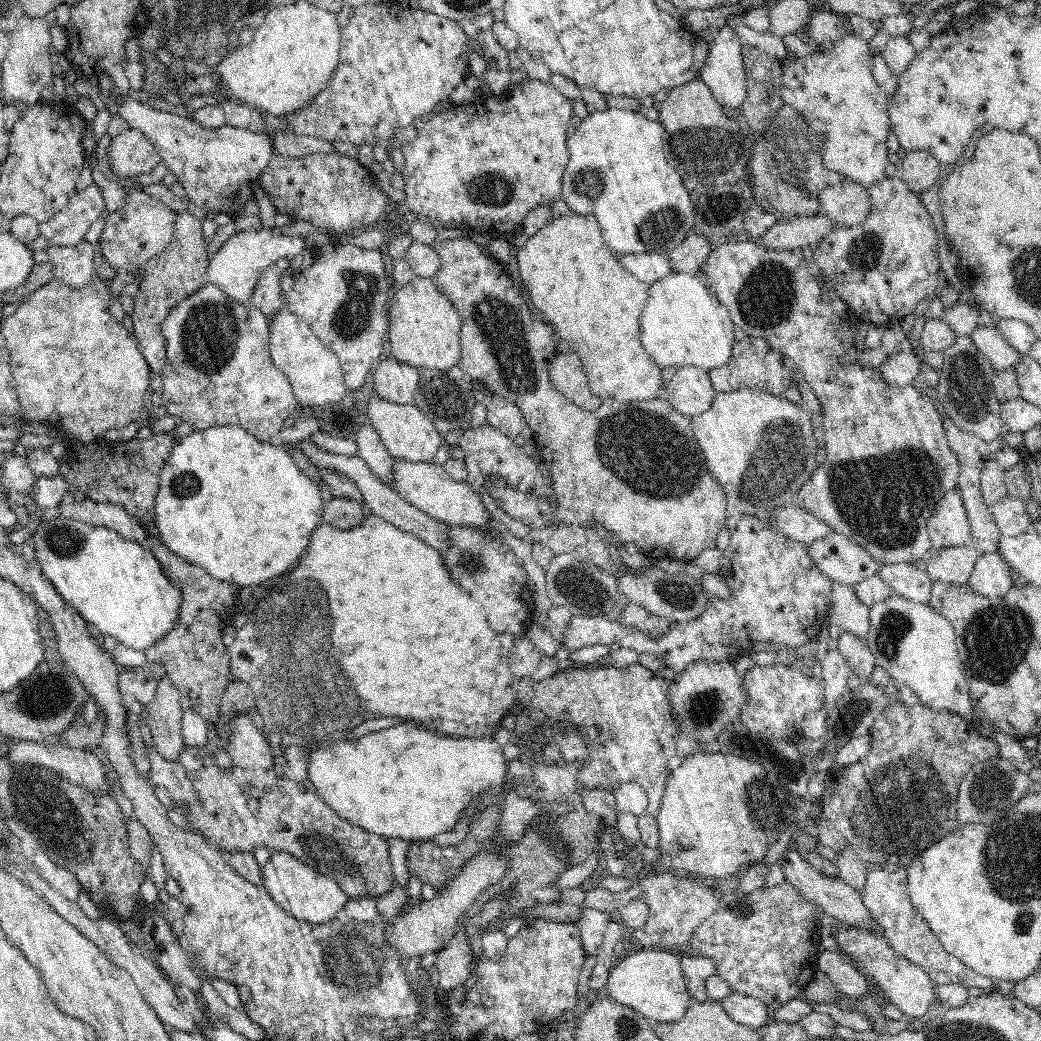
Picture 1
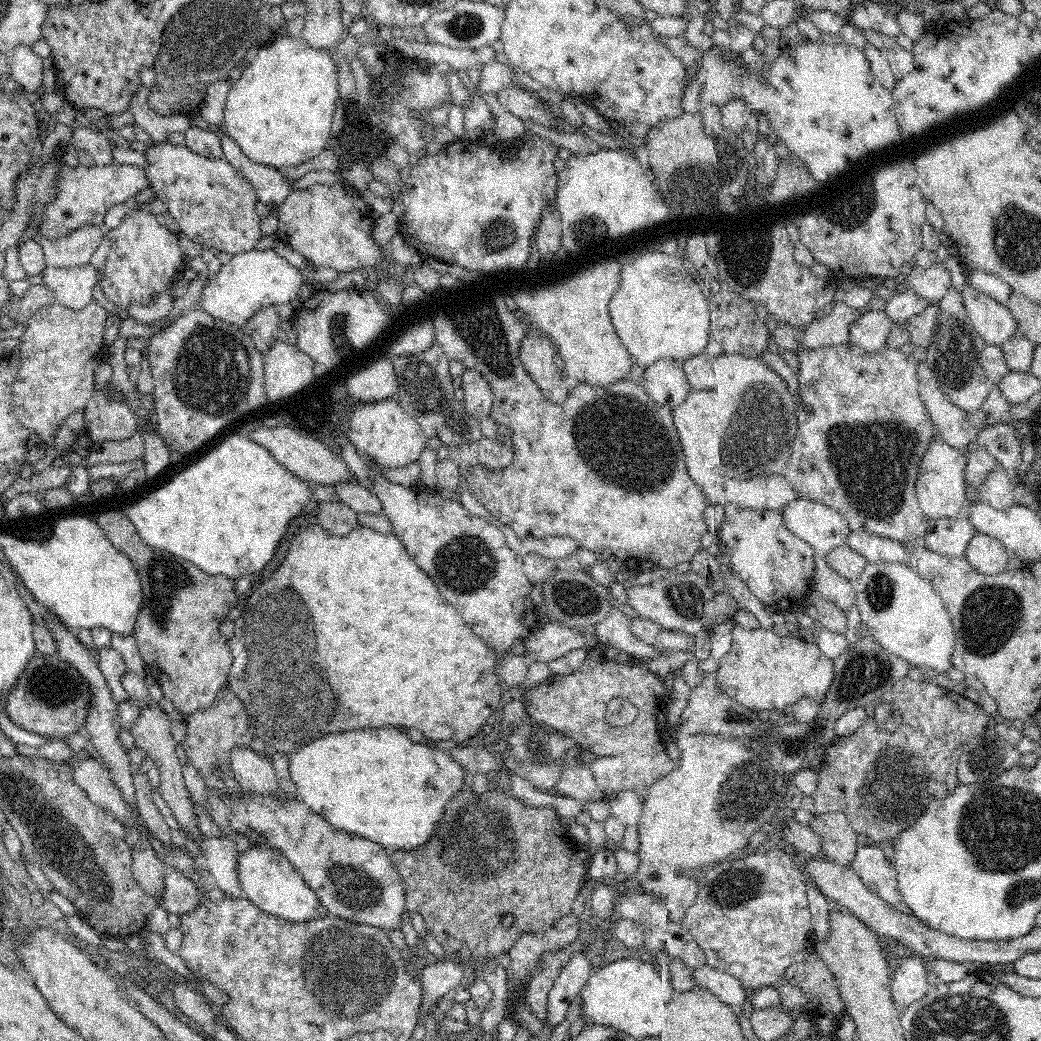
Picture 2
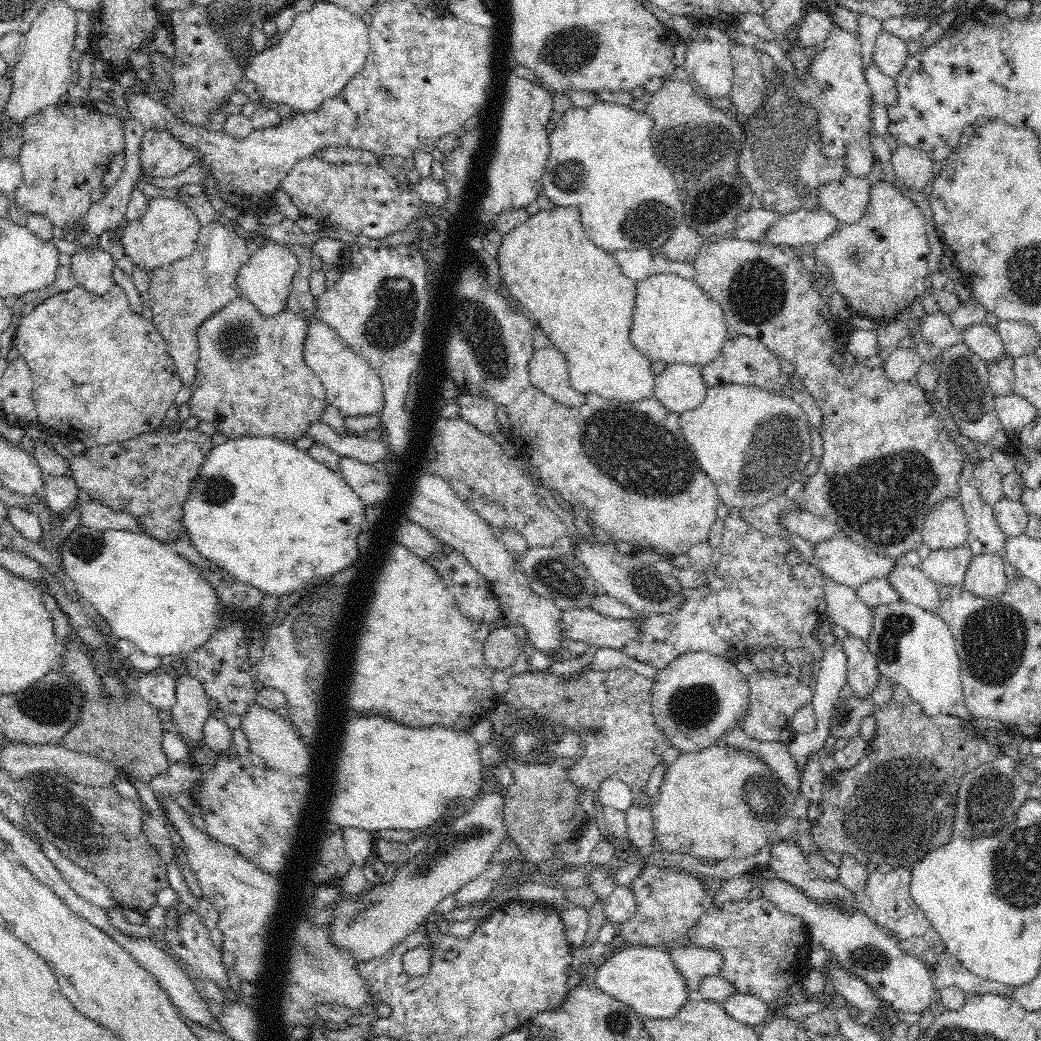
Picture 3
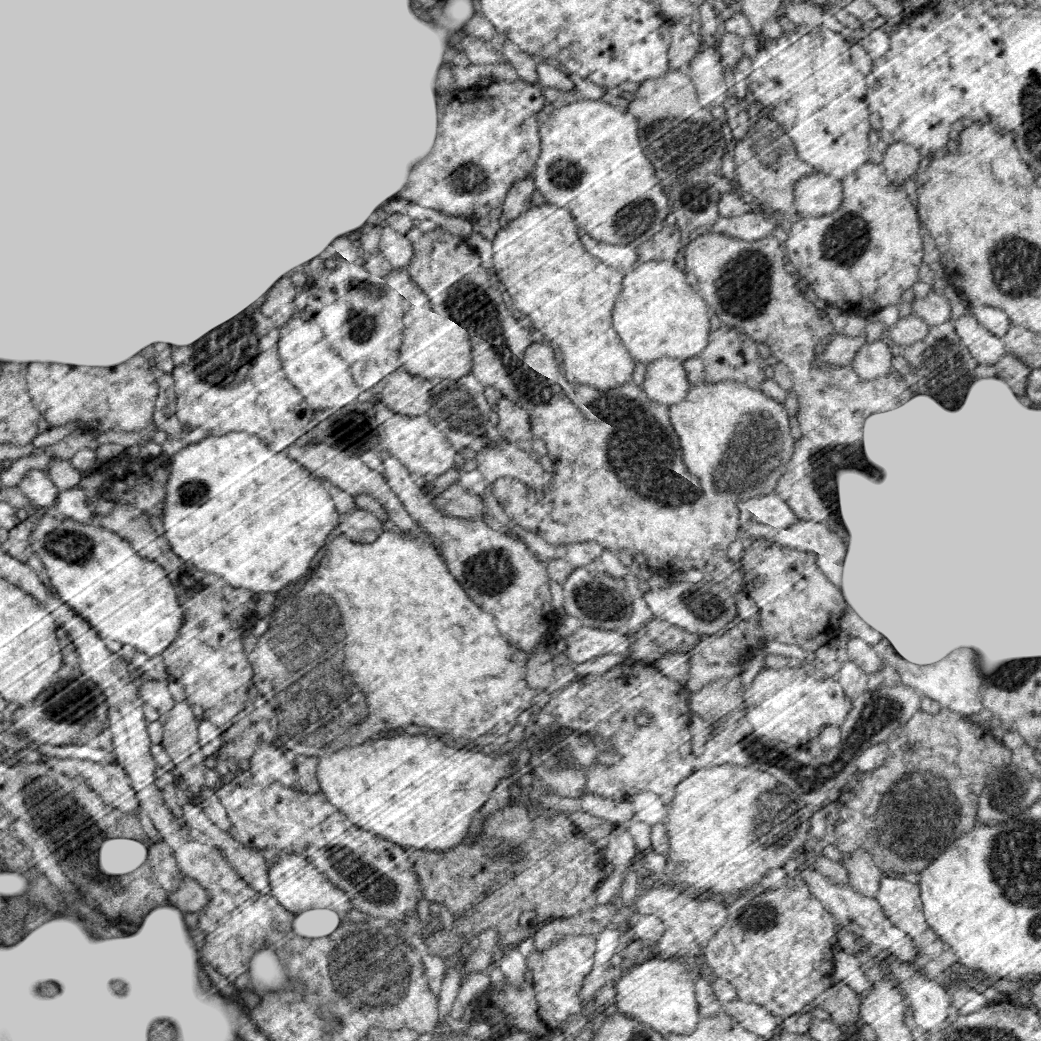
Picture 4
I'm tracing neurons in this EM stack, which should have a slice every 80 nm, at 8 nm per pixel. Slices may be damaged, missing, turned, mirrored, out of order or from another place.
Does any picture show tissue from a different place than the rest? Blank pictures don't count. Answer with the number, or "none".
none

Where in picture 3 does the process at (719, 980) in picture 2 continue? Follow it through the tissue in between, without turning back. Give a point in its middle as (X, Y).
(748, 1009)

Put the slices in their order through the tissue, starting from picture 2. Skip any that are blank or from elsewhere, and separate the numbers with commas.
2, 4, 1, 3

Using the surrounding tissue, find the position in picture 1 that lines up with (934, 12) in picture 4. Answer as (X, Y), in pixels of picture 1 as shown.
(952, 22)

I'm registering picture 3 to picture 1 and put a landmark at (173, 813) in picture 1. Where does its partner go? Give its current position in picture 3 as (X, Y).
(199, 818)

